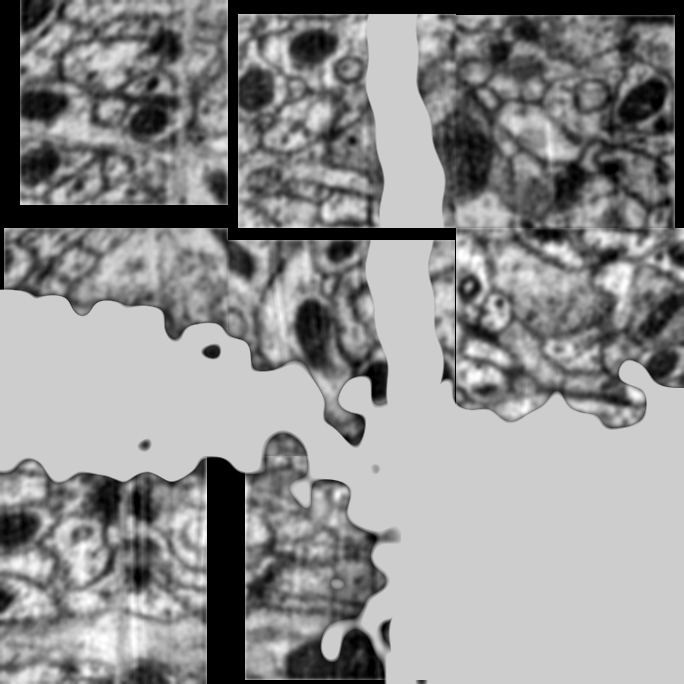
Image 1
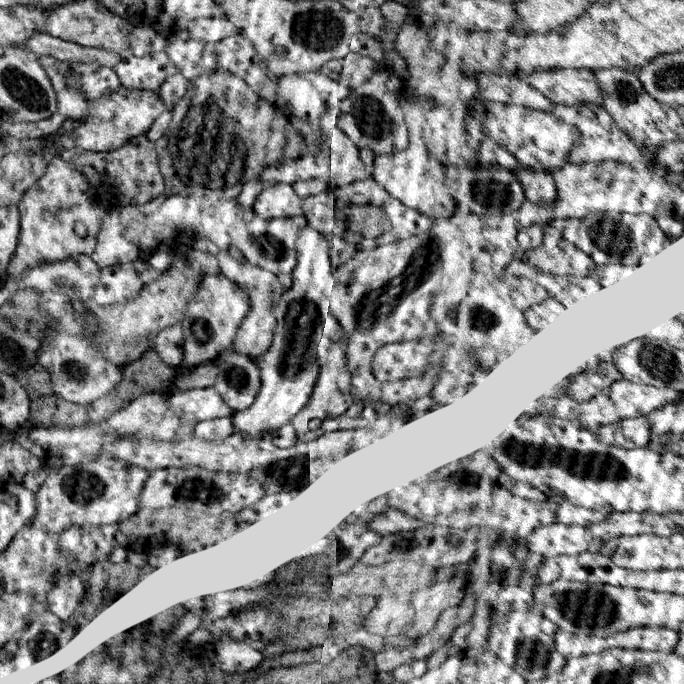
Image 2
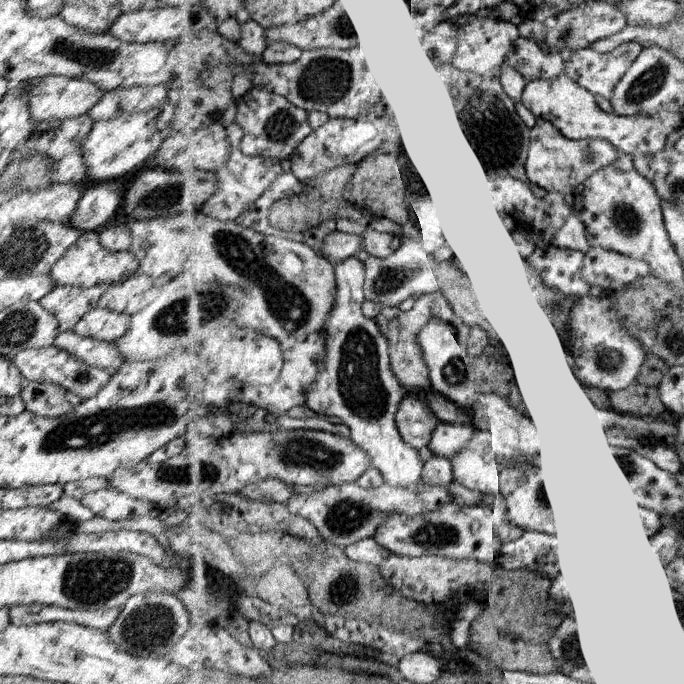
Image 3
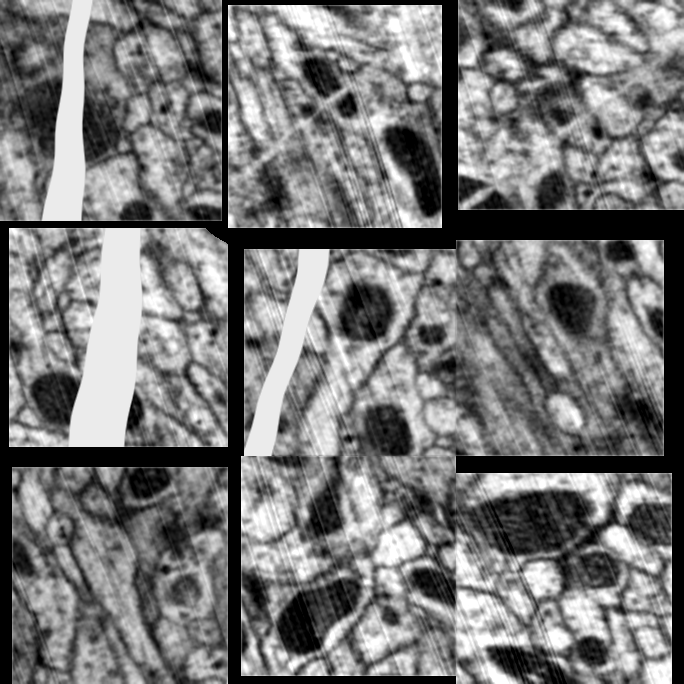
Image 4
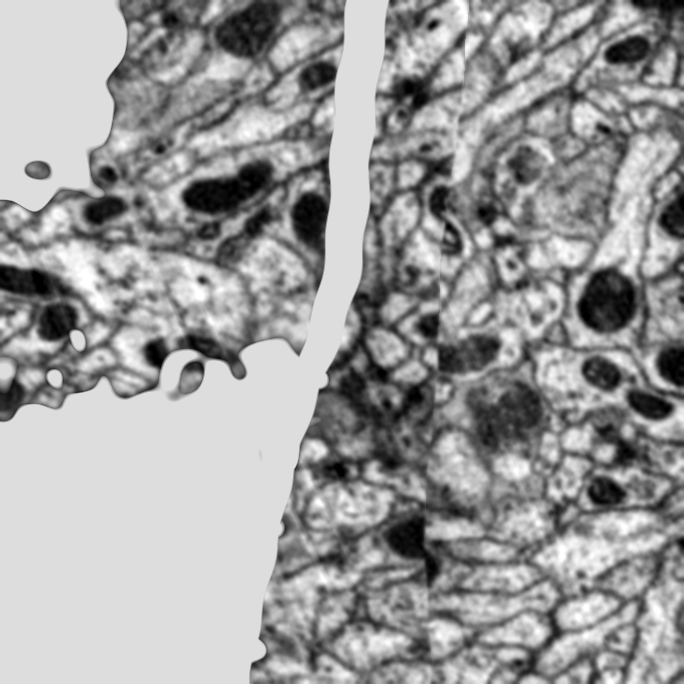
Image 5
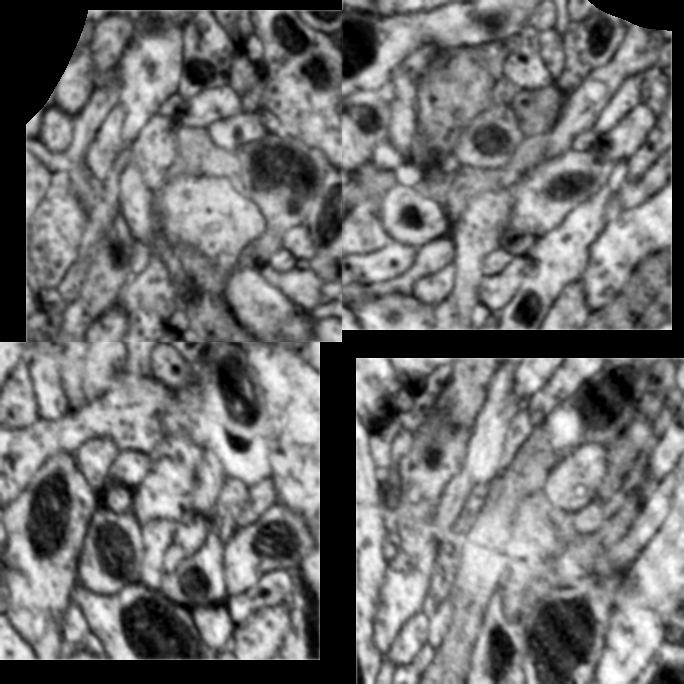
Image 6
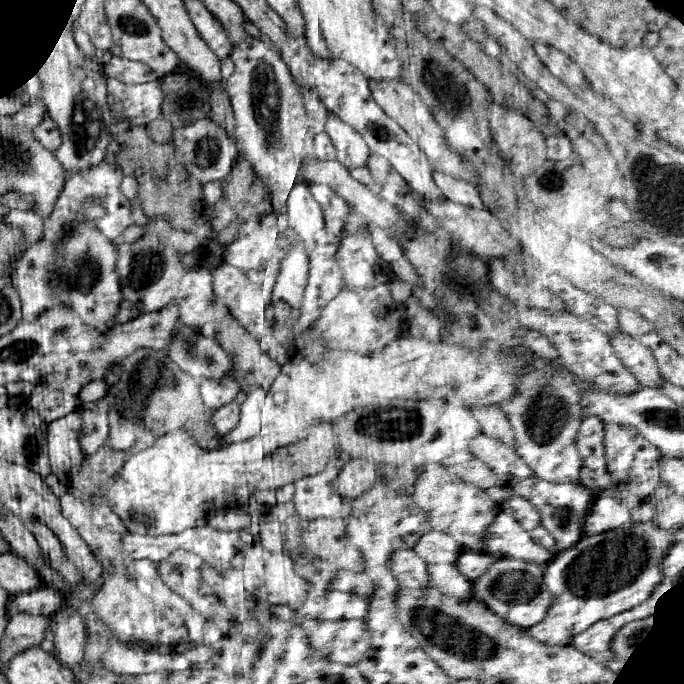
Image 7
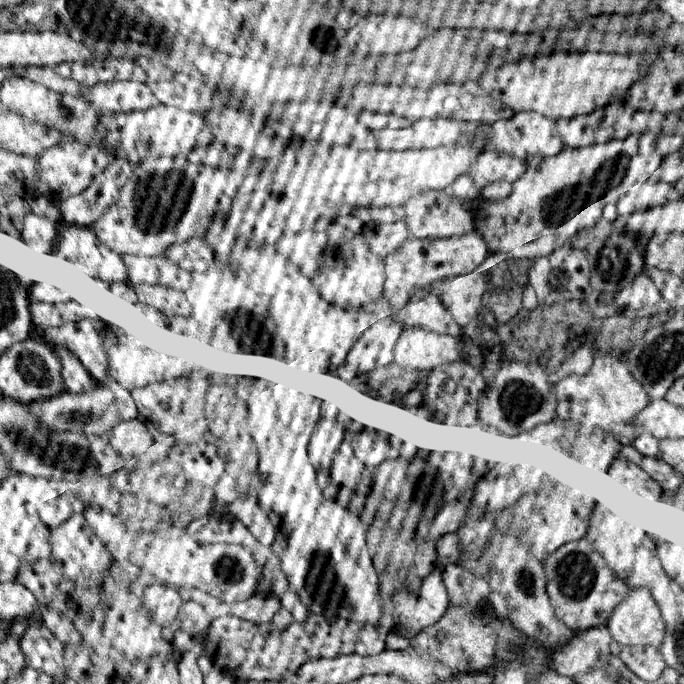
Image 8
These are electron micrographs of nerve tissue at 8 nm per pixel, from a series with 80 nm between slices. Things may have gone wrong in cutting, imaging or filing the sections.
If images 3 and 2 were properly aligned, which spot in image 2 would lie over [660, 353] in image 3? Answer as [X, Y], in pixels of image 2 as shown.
[29, 366]

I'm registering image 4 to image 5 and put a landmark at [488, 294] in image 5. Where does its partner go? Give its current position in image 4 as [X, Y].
[452, 671]

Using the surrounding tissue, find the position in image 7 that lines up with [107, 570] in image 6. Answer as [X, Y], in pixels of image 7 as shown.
[532, 598]

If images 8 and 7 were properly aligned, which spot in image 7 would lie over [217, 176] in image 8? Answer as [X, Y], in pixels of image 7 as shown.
[525, 347]

